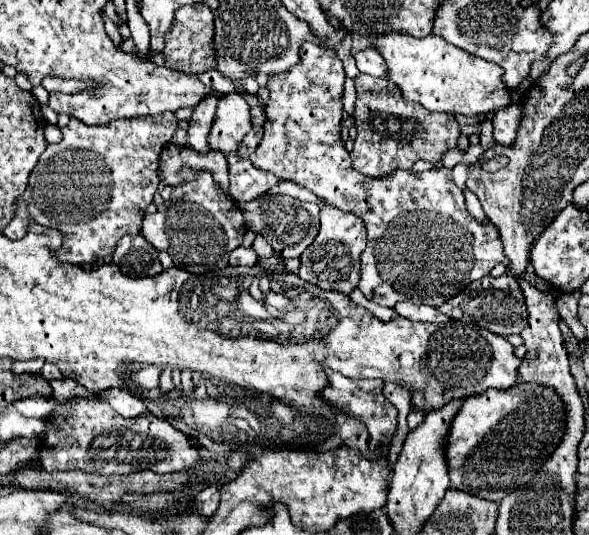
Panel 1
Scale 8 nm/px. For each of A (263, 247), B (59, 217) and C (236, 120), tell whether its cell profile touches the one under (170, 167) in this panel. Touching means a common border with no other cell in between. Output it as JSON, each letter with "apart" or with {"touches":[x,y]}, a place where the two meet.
{"A":"apart","B":{"touches":[159,161]},"C":{"touches":[219,151]}}

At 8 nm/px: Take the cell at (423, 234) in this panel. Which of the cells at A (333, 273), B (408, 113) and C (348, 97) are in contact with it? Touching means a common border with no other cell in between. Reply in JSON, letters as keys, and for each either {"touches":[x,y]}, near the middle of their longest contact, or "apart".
{"A":{"touches":[364,230]},"B":{"touches":[368,176]},"C":{"touches":[340,94]}}

